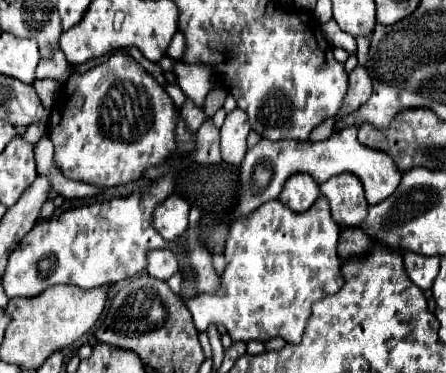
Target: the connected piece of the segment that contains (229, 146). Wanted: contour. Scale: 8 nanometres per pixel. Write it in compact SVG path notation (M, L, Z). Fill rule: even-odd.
M235 108L233 112L227 114L223 126L221 126L221 156L223 162L239 166L245 158L247 152L247 134L251 132L249 128L249 118L243 110Z

